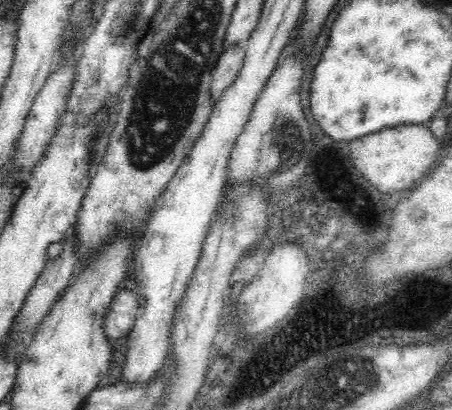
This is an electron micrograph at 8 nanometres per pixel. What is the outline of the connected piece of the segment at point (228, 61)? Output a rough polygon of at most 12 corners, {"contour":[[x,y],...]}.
{"contour":[[245,42],[224,47],[211,74],[212,107],[237,78]]}

